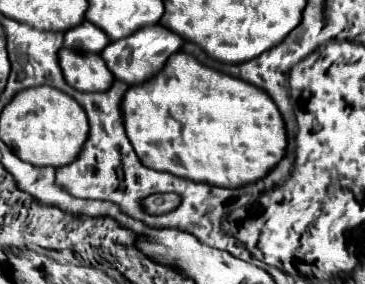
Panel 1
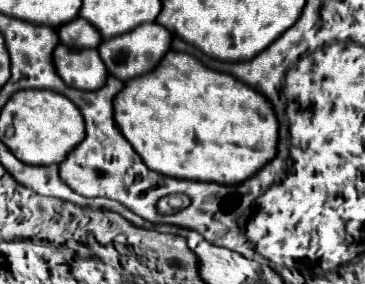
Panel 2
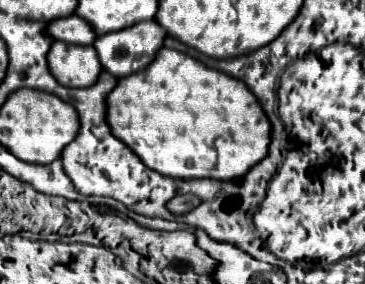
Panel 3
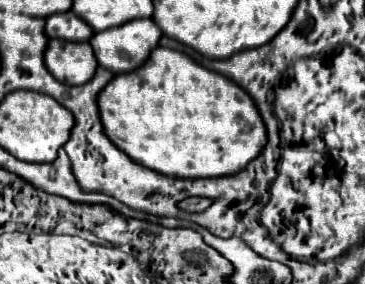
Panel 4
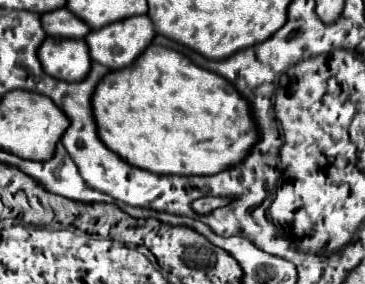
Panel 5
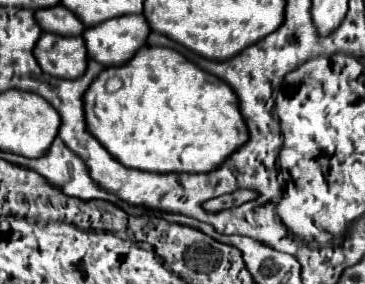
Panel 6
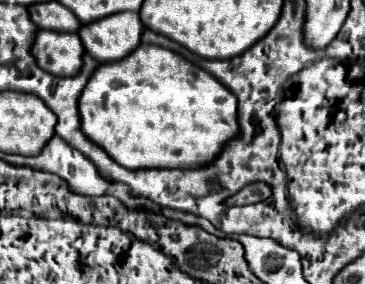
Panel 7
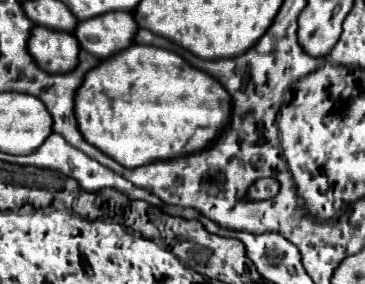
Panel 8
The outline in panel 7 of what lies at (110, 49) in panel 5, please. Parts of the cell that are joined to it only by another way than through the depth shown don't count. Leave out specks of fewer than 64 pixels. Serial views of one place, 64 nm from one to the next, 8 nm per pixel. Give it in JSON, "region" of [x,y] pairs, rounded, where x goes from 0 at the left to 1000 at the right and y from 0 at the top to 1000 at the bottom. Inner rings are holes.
{"region":[[[329,42],[296,70],[230,85],[214,113],[236,183],[274,225],[334,211],[384,162],[395,85],[378,42]]]}

